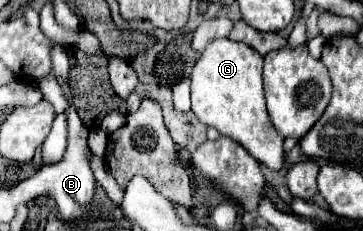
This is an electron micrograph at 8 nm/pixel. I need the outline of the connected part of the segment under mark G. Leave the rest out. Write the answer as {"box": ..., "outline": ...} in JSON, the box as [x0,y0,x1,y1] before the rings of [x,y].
{"box":[191,38,285,172],"outline":[[[229,38],[213,40],[197,60],[191,74],[191,110],[203,124],[213,126],[227,138],[239,142],[259,164],[277,172],[285,164],[285,136],[271,124],[261,74],[263,56],[259,52],[253,52],[253,48],[245,44],[231,42]]]}

